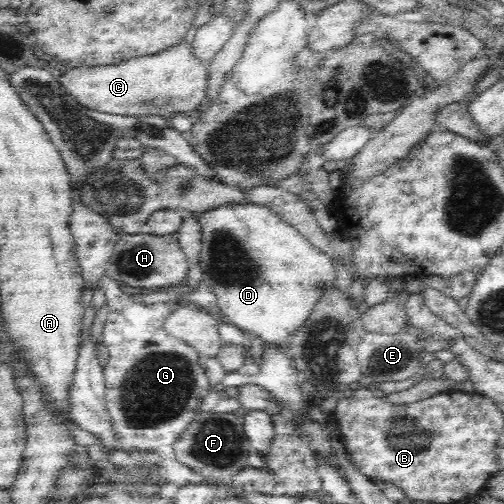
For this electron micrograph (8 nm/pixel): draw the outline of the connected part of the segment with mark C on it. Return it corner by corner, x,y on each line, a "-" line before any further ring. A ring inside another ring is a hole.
187,37
180,44
148,58
140,56
120,64
72,68
64,76
59,74
58,81
61,88
88,110
111,115
162,117
171,124
172,118
188,115
198,108
200,102
204,100
208,86
208,65
194,56
191,42
191,38

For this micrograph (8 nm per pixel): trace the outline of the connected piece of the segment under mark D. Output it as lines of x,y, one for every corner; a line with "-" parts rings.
250,202
242,204
223,204
208,212
202,213
199,216
199,223
201,226
201,248
198,266
200,266
203,278
206,278
206,282
210,284
212,293
214,293
216,299
218,299
218,319
225,324
230,324
235,328
242,329
247,336
260,337
262,341
269,344
269,346
283,346
285,351
288,352
290,350
290,347
288,347
288,338
296,332
296,329
304,328
304,321
311,313
312,308
315,307
316,301
320,298
322,291
326,287
330,287
330,289
336,288
334,286
336,268
333,266
332,261
323,252
320,252
319,248
312,246
312,244
299,233
298,229
292,228
292,225
284,222
281,216
278,216
264,205
257,205

